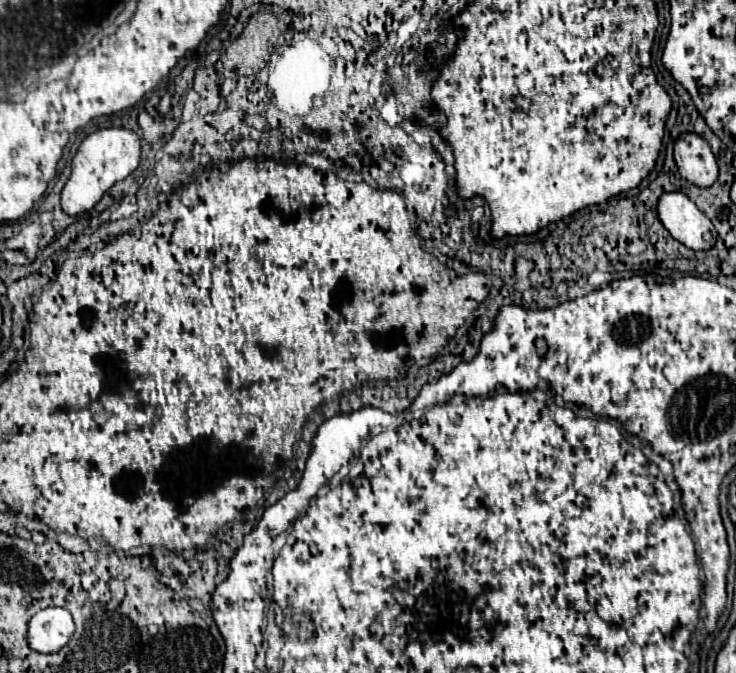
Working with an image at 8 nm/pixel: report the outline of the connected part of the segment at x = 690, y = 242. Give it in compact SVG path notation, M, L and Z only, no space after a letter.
M666 192L658 202L658 218L664 228L690 250L710 250L718 232L710 218L682 192Z

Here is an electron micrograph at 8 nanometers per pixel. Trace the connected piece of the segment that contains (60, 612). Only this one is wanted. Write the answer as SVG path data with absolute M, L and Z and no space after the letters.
M44 608L28 624L28 642L36 652L54 654L70 642L74 630L76 624L66 608Z

